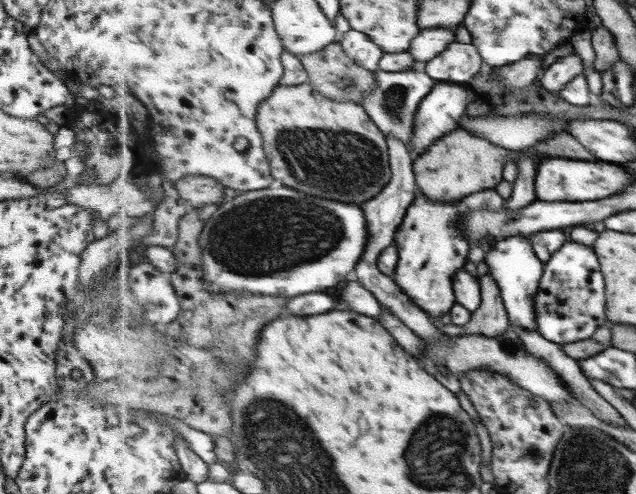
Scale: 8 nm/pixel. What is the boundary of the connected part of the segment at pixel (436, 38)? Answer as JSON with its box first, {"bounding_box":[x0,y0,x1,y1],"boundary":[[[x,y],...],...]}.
{"bounding_box":[409,28,455,65],"boundary":[[[447,28],[422,29],[418,37],[411,42],[409,53],[417,63],[424,65],[446,51],[450,43],[455,42],[455,31]]]}

